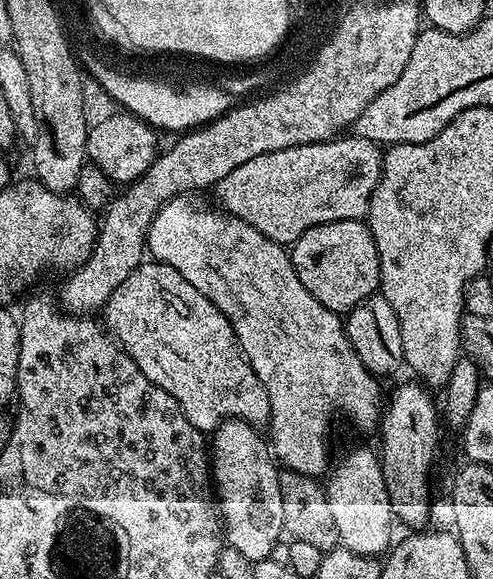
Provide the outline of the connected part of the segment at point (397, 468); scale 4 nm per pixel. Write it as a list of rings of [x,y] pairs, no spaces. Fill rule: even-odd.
[[[410,380],[404,386],[399,386],[391,394],[391,403],[386,403],[381,414],[381,431],[383,430],[383,479],[385,488],[391,493],[393,514],[407,528],[423,528],[428,525],[427,517],[431,514],[431,506],[427,501],[431,498],[431,465],[435,462],[435,453],[439,450],[439,426],[441,430],[441,414],[437,402],[431,399],[432,391],[418,381]]]

